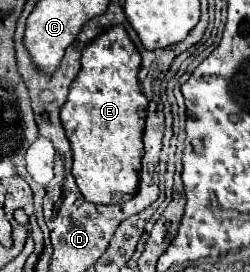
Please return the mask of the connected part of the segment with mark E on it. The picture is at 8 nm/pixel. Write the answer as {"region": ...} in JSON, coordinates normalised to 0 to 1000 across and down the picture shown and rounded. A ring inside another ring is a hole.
{"region":[[[488,92],[408,114],[328,188],[328,254],[280,313],[272,364],[240,408],[248,460],[296,563],[288,643],[360,746],[496,746],[528,732],[552,695],[592,393],[552,298],[560,217],[552,180]]]}

